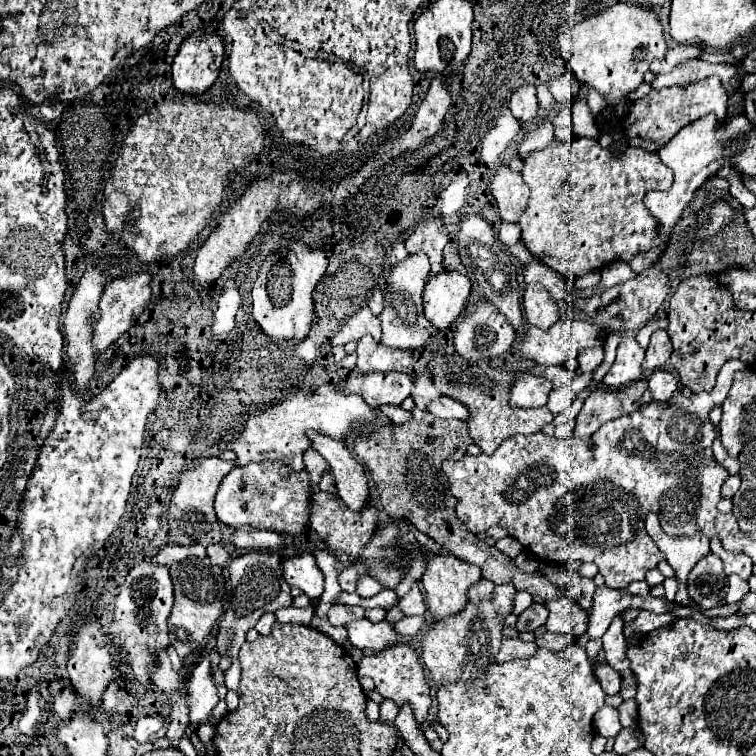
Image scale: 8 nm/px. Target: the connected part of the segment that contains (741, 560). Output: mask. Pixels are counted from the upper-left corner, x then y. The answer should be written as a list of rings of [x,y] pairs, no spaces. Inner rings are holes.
[[[711,538],[711,552],[723,560],[723,568],[725,568],[727,576],[737,574],[743,580],[747,580],[751,576],[751,568],[753,568],[751,558],[745,554],[731,554],[731,552],[723,550],[719,538]]]

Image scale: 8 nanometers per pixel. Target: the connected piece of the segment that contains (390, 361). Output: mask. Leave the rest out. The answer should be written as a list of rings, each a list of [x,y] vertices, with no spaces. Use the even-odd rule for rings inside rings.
[[[365,336],[357,342],[357,370],[361,374],[369,372],[405,372],[413,362],[413,352],[393,350],[379,342],[373,342],[371,336]]]

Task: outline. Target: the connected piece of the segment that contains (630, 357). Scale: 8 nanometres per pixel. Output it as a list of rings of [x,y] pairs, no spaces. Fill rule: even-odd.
[[[631,336],[623,338],[617,346],[617,358],[603,378],[605,386],[619,390],[635,382],[643,374],[643,358],[645,350],[637,344],[637,340]]]

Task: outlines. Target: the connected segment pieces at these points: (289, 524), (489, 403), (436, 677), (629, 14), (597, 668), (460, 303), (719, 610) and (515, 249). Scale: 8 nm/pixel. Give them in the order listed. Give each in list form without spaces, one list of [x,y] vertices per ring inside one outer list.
[[[275,460],[251,462],[247,466],[235,466],[221,482],[215,498],[217,520],[229,528],[261,528],[275,530],[279,534],[301,534],[307,530],[311,518],[311,476],[307,472],[295,472],[287,464]]]
[[[437,352],[433,356],[433,360],[429,360],[427,368],[431,370],[433,384],[439,392],[443,392],[445,396],[457,398],[459,402],[463,402],[469,408],[469,412],[471,412],[471,416],[467,420],[469,434],[471,434],[473,442],[485,454],[493,454],[503,440],[507,440],[515,434],[533,434],[533,432],[541,431],[545,424],[553,422],[553,418],[555,418],[547,406],[531,408],[531,410],[511,408],[509,406],[509,390],[511,390],[513,382],[507,372],[497,372],[493,368],[481,366],[479,362],[469,362],[469,360],[461,358],[459,354],[445,356],[441,352]]]
[[[511,582],[495,586],[491,598],[483,600],[479,608],[467,604],[461,614],[433,622],[433,626],[421,636],[423,664],[429,670],[429,680],[435,688],[455,682],[463,682],[463,686],[475,688],[475,678],[479,678],[479,674],[483,674],[483,670],[487,670],[487,666],[495,662],[503,638],[503,616],[513,610],[515,592],[517,588],[511,586]]]
[[[619,2],[569,28],[563,28],[557,36],[555,50],[559,50],[561,58],[571,66],[579,84],[597,90],[605,96],[607,104],[621,104],[643,84],[649,64],[665,58],[667,42],[661,22],[657,18],[649,18],[645,2],[641,6]]]
[[[603,662],[603,664],[595,664],[595,666],[593,666],[593,672],[595,672],[601,688],[605,690],[605,694],[609,694],[609,696],[619,694],[619,690],[621,690],[621,676],[619,676],[619,672],[615,672],[615,670],[613,670],[609,664],[605,664],[605,662]]]
[[[441,272],[429,276],[423,290],[425,316],[439,330],[451,324],[467,310],[471,298],[471,280],[459,272]]]
[[[720,604],[710,609],[702,608],[701,612],[707,617],[717,617],[717,616],[727,617],[736,613],[737,610],[738,610],[737,604],[733,604],[733,605]]]
[[[515,244],[515,246],[511,246],[509,252],[511,252],[515,258],[519,258],[523,264],[529,264],[531,260],[535,260],[535,256],[533,256],[523,244]]]

